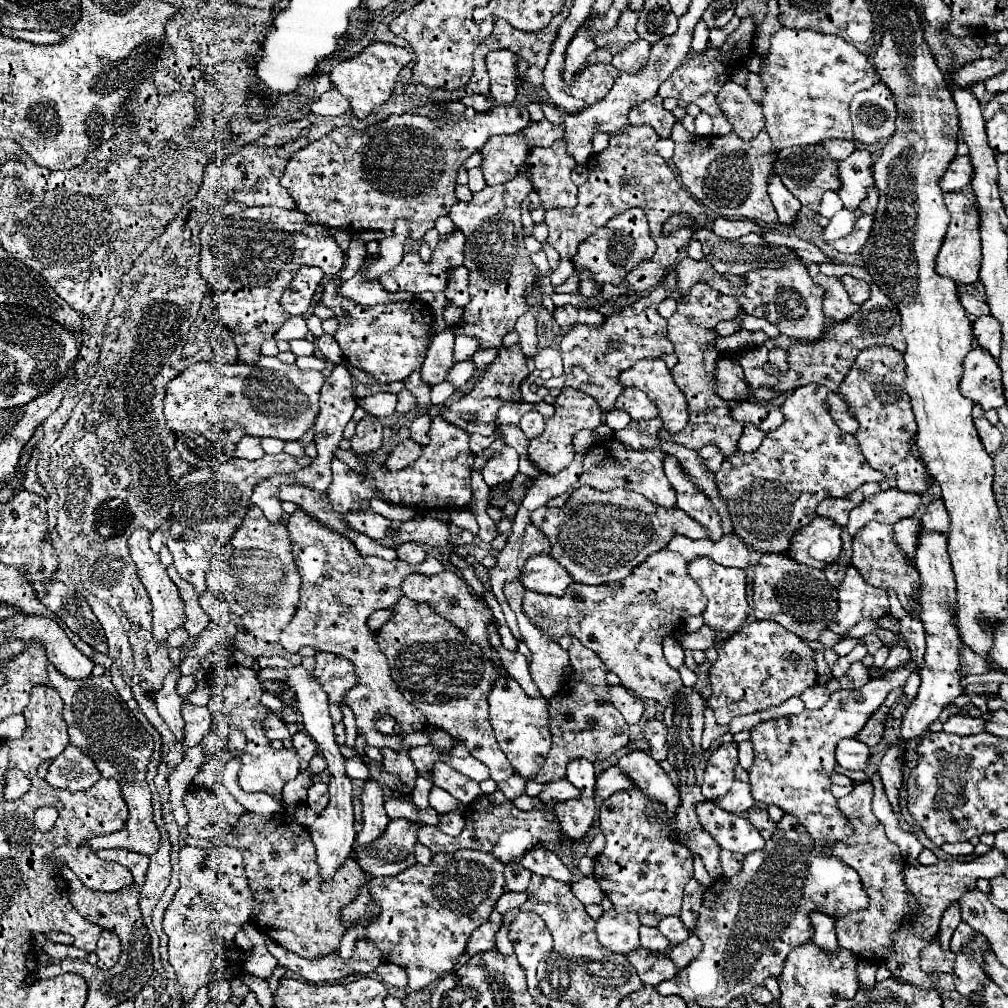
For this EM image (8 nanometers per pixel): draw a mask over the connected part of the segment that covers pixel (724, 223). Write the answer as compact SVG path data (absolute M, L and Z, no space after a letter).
M715 218L713 224L711 224L711 230L725 238L725 240L735 240L743 234L749 234L749 232L767 232L769 228L767 226L759 226L757 222L751 222L751 220L731 220L731 218Z

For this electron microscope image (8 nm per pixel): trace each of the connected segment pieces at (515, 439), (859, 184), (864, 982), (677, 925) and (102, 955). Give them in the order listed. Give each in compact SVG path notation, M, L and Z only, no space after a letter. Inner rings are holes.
M503 426L503 428L501 428L501 434L503 434L503 438L505 438L519 454L523 454L523 452L527 450L525 434L521 432L519 426Z
M857 148L847 160L839 162L839 178L841 178L839 196L845 208L859 206L867 196L867 190L873 186L871 164L873 164L871 152L865 148Z
M867 960L859 962L859 986L873 986L875 972L877 972L877 964L871 964Z
M675 916L663 918L657 928L671 944L681 944L681 942L685 942L689 938L689 930L681 922L681 918L675 918Z
M103 930L101 938L97 942L97 956L99 956L99 968L101 970L109 970L115 966L115 962L119 960L121 954L121 940L115 932Z

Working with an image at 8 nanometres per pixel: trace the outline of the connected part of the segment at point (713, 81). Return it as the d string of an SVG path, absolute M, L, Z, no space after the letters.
M749 14L745 18L741 18L741 26L727 38L727 42L719 48L707 46L701 54L691 52L691 58L687 62L683 62L659 88L659 96L673 96L677 100L685 100L685 102L693 102L697 104L701 110L705 110L711 118L713 118L713 134L715 136L723 136L729 134L733 130L733 126L727 122L727 118L723 118L723 110L717 104L717 94L723 88L723 84L731 78L731 70L735 66L743 66L751 56L753 56L753 36L755 36L755 16Z

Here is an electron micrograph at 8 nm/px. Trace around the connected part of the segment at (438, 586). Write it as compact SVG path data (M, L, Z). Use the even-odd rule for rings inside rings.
M445 570L445 572L439 572L439 574L431 574L431 576L425 576L425 574L409 574L403 584L401 584L401 590L407 598L415 600L415 602L429 602L435 612L439 612L443 618L451 620L455 626L459 626L473 644L479 644L483 648L483 652L487 652L489 658L493 658L497 664L499 664L499 656L495 654L495 650L489 646L489 640L487 640L487 624L493 618L491 610L487 604L479 602L469 590L467 590L467 584L465 580L451 572L451 570Z

